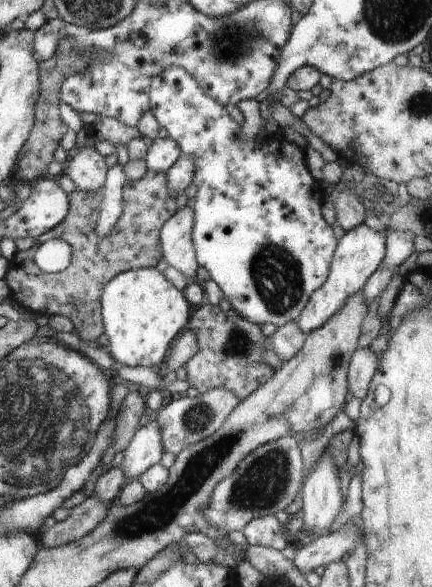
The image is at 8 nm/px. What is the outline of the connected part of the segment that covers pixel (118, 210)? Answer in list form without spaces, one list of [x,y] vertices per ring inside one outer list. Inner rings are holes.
[[[119,163],[108,169],[105,179],[105,184],[101,191],[101,204],[99,205],[99,225],[100,230],[109,232],[115,226],[122,213],[123,187],[126,181],[124,167]]]

